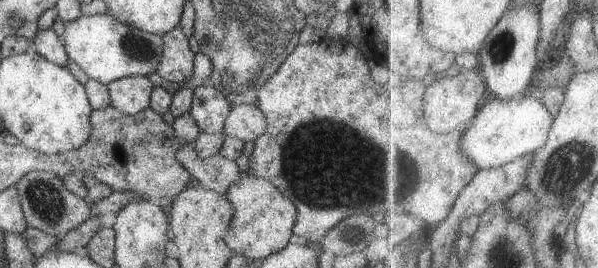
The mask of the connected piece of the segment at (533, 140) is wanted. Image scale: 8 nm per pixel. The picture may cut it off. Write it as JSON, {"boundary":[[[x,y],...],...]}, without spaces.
{"boundary":[[[491,96],[490,103],[473,119],[473,126],[464,131],[462,150],[479,170],[498,169],[543,149],[549,142],[555,121],[554,114],[542,99]]]}

